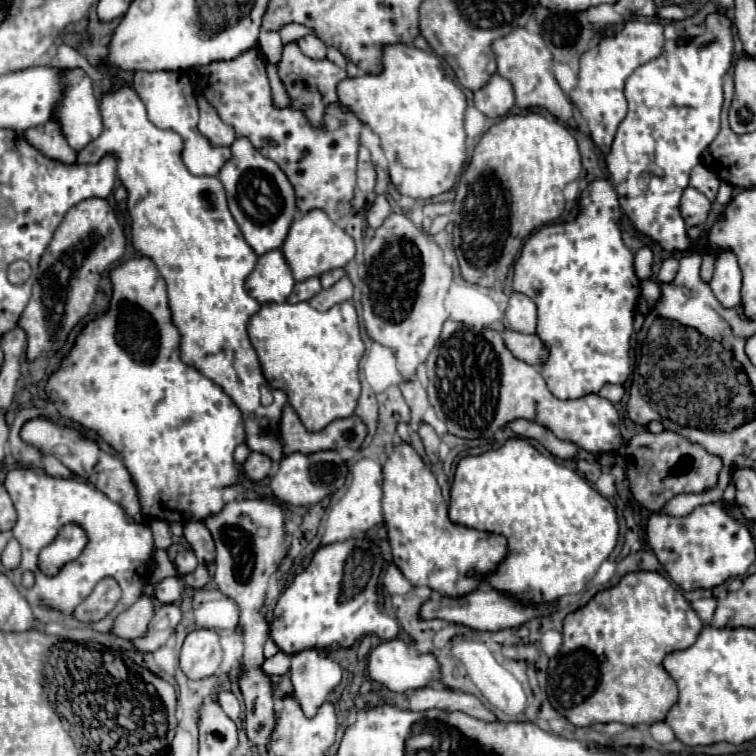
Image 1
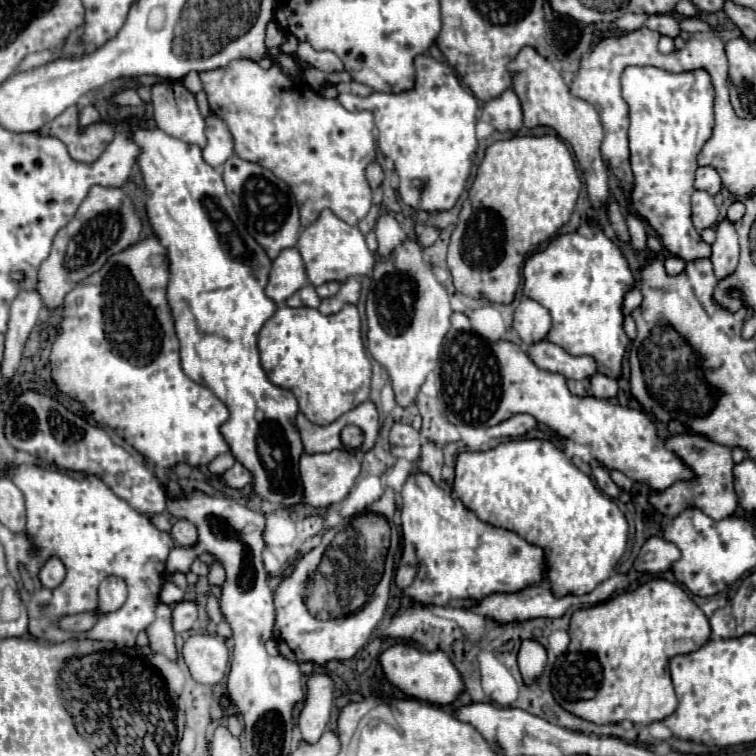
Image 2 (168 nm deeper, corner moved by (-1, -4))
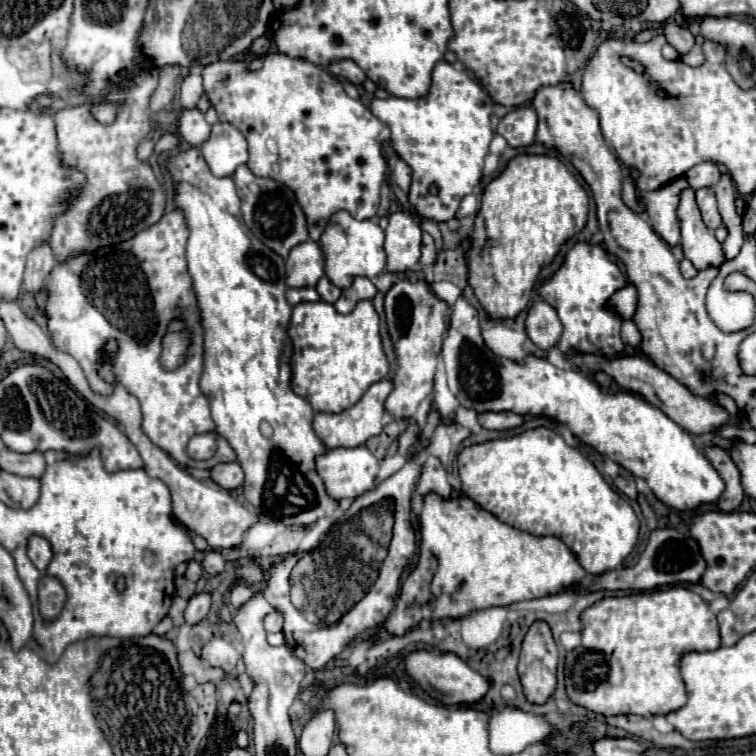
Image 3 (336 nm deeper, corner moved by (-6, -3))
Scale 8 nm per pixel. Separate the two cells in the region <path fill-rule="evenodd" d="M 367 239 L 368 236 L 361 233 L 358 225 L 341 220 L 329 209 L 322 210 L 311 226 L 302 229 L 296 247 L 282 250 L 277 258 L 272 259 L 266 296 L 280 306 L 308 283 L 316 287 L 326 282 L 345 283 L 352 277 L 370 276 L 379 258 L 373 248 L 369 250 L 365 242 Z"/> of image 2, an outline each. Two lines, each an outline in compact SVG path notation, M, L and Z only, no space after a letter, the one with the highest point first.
M329 209L322 210L319 218L311 226L302 229L296 245L305 263L308 283L316 287L326 282L345 283L352 277L370 276L379 258L373 248L369 250L365 242L367 239L368 236L361 233L358 225L341 220Z
M297 247L282 250L277 258L272 259L265 293L278 306L284 305L291 295L306 284L308 284L307 271Z

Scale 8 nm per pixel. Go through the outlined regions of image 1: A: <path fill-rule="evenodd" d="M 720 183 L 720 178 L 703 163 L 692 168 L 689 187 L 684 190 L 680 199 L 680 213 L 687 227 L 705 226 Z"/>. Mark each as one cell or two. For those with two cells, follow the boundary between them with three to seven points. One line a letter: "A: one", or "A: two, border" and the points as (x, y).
A: two, border (689, 187), (698, 189), (711, 202)

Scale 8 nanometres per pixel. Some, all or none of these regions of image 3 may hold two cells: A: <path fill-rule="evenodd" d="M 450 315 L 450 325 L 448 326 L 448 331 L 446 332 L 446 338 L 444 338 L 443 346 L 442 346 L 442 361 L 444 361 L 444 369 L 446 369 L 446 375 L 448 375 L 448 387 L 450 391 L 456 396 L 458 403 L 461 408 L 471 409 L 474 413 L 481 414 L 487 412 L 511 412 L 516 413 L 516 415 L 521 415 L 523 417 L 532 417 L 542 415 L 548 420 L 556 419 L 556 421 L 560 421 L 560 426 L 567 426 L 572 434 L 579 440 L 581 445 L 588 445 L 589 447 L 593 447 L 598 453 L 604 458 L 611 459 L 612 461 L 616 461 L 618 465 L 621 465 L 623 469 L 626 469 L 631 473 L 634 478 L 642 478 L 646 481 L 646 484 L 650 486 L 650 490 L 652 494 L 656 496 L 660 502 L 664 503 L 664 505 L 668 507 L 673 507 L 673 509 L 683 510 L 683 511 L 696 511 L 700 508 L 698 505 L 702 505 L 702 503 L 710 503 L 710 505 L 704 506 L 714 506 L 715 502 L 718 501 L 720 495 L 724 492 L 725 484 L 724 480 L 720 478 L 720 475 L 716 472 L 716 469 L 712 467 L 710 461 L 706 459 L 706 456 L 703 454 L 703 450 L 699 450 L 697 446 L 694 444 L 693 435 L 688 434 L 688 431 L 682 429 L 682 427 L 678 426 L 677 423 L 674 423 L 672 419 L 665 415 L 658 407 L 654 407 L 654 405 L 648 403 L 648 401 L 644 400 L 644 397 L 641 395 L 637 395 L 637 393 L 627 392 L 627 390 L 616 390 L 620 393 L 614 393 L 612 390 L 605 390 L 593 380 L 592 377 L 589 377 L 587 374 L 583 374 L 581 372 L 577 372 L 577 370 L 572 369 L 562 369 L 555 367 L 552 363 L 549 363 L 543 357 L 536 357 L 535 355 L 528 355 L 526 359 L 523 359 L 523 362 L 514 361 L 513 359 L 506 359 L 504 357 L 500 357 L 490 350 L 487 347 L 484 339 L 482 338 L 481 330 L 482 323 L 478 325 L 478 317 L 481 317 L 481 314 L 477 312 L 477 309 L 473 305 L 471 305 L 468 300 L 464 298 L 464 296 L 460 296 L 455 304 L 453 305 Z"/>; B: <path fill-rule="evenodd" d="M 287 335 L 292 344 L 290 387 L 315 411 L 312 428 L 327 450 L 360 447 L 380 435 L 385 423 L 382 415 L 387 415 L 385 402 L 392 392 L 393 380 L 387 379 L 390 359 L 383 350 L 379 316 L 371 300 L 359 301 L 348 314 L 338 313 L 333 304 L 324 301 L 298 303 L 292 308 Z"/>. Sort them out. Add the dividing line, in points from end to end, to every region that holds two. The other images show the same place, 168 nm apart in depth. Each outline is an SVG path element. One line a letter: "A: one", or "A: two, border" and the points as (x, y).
A: one
B: two, border (386, 378), (374, 382), (353, 404), (339, 412), (315, 412)

